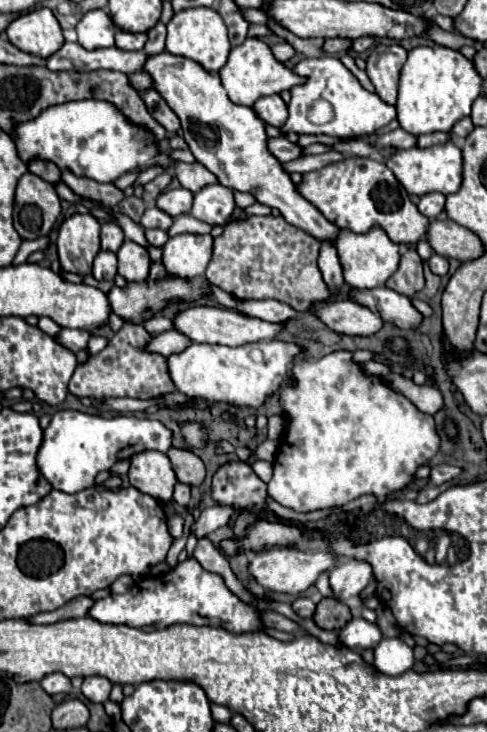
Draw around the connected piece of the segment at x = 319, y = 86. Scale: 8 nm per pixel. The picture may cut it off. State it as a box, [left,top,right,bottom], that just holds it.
[282,57,396,137]

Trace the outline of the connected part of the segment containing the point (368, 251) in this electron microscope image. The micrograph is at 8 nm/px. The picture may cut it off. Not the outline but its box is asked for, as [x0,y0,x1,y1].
[336,227,400,289]

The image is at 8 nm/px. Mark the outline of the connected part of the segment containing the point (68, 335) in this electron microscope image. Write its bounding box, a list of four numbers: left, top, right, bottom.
[58,329,90,353]

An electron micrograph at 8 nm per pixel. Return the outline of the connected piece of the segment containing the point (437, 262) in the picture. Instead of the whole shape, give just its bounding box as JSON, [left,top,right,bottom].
[428,255,448,275]

